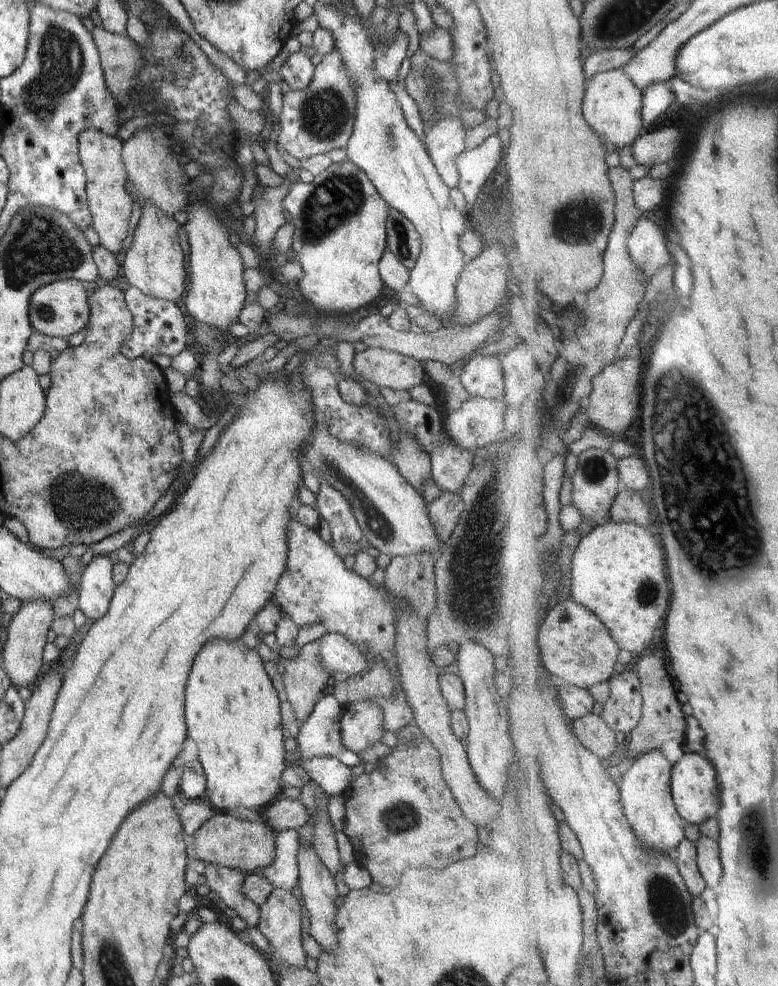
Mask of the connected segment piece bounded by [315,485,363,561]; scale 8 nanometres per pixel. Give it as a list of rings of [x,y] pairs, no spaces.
[[[320,486],[316,495],[316,508],[320,518],[330,525],[333,542],[331,545],[342,561],[361,551],[362,530],[354,518],[348,500],[332,486]]]

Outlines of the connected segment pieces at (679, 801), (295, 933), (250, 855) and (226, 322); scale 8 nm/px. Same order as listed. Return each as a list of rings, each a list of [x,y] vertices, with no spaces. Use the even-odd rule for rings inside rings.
[[[686,752],[675,764],[673,772],[673,792],[679,813],[688,823],[701,825],[711,818],[718,817],[718,812],[722,808],[718,772],[712,766],[712,762],[708,758],[704,758],[704,756],[700,756],[700,753]]]
[[[274,888],[268,900],[259,907],[258,930],[268,940],[272,948],[272,961],[279,965],[280,970],[284,966],[288,968],[304,968],[307,955],[305,954],[301,942],[301,917],[300,904],[288,890]]]
[[[217,812],[194,835],[194,856],[205,864],[224,866],[245,874],[259,872],[274,862],[275,839],[276,832],[265,819],[263,822],[250,822],[234,818],[229,813]]]
[[[204,202],[187,206],[186,224],[183,225],[190,243],[190,276],[188,276],[184,304],[196,322],[208,324],[223,335],[230,336],[230,327],[237,323],[247,298],[242,272],[244,264],[235,250],[227,228],[216,218],[215,210]]]

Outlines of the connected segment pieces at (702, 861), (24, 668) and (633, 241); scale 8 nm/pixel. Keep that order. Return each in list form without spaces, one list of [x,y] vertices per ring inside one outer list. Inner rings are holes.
[[[703,836],[697,842],[697,847],[700,870],[706,879],[707,886],[716,891],[724,876],[722,858],[720,858],[720,843],[713,838]]]
[[[28,600],[22,603],[19,610],[13,613],[10,621],[5,623],[8,639],[2,652],[2,667],[8,675],[11,685],[20,690],[23,687],[32,688],[37,680],[38,672],[43,664],[43,649],[47,642],[47,634],[53,624],[53,602],[48,600]]]
[[[641,218],[633,232],[629,240],[629,249],[648,282],[672,262],[672,254],[666,242],[666,231],[646,218]]]

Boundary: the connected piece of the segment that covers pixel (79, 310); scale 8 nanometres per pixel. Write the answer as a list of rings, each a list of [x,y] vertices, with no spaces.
[[[68,279],[55,281],[42,288],[38,288],[30,298],[29,320],[33,331],[40,332],[48,337],[57,337],[68,340],[72,334],[88,327],[90,310],[86,292],[81,281]]]

